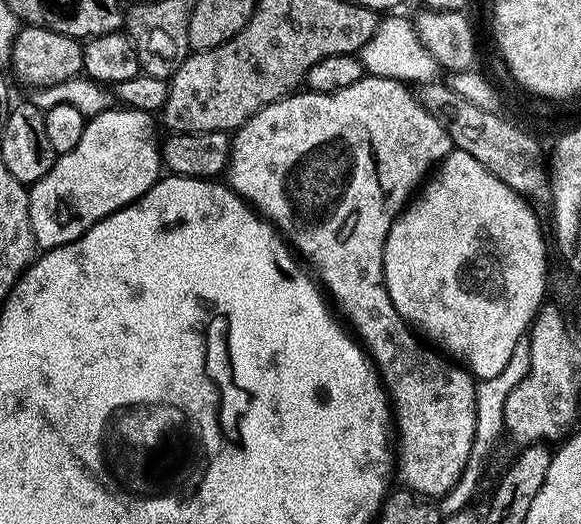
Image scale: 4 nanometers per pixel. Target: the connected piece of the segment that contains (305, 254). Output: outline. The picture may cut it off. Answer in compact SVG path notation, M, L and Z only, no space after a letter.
M365 74L363 79L354 81L350 89L338 89L334 93L314 93L304 89L299 93L287 95L276 103L266 105L266 109L254 113L250 121L236 128L231 141L232 156L228 158L226 168L227 186L231 187L234 193L241 195L269 223L273 224L281 236L295 248L299 258L311 268L315 278L322 284L323 290L330 296L335 310L343 316L347 326L354 332L355 338L366 348L368 357L378 372L378 378L384 384L384 390L388 392L394 416L394 427L398 432L398 438L394 443L394 475L397 480L400 478L399 486L425 495L430 500L439 501L454 489L455 483L462 477L475 445L475 399L478 383L471 371L451 358L442 357L439 350L433 349L427 342L422 341L421 336L413 331L407 321L400 316L398 309L394 309L394 301L390 301L390 293L384 284L384 246L394 221L408 206L414 192L429 178L433 168L454 150L446 129L442 129L438 120L420 104L417 92L409 84L402 83L398 79L387 79L381 75Z

